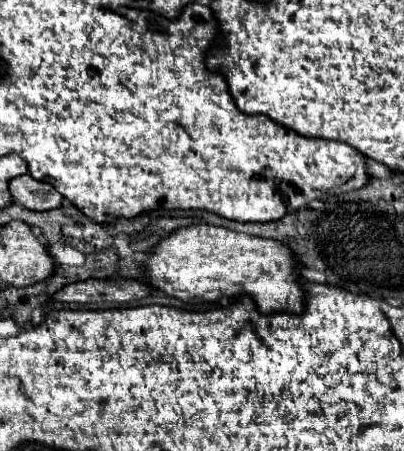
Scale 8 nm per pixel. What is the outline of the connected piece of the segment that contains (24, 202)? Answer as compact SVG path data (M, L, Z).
M22 174L10 180L12 202L30 210L52 210L60 206L62 196L52 188L52 184L44 184L34 180L30 174Z

